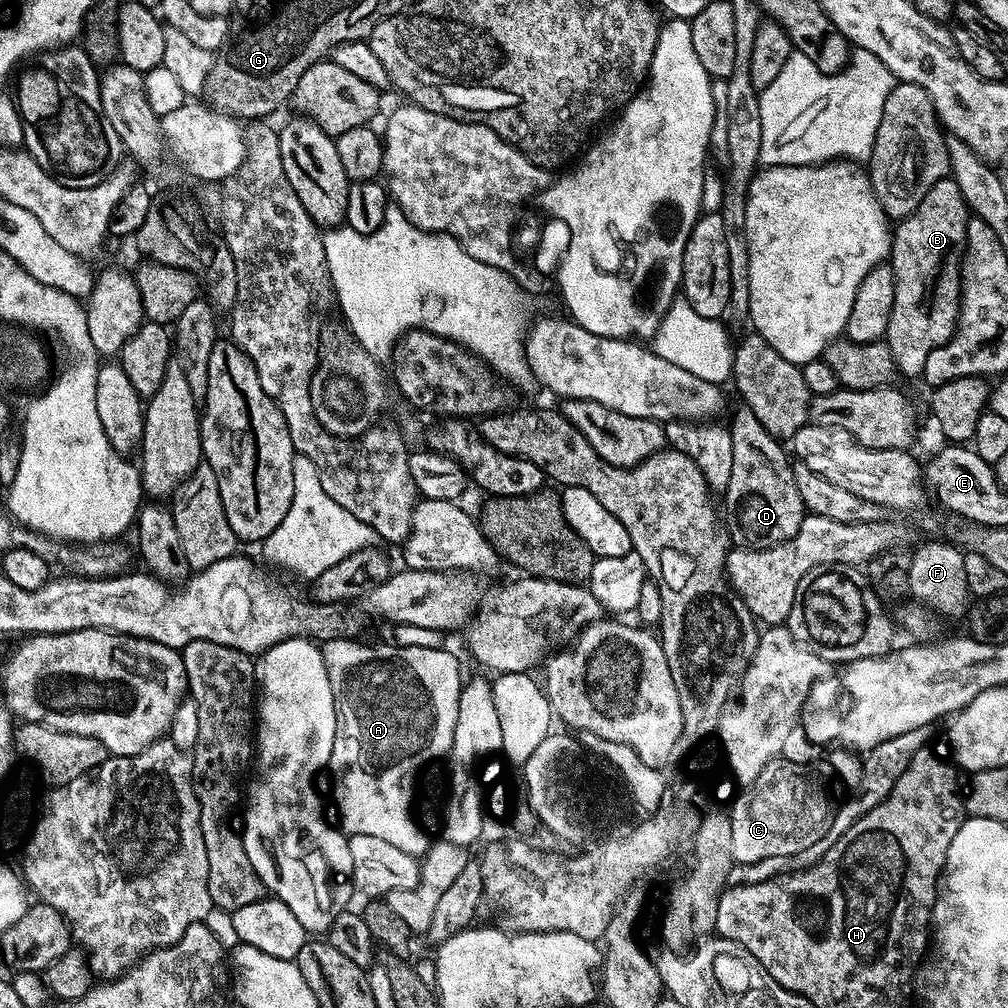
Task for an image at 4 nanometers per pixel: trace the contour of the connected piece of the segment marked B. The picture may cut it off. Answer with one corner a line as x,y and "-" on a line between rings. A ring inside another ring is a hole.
945,178
935,182
917,208
895,225
890,263
892,273
896,275
896,285
894,286
894,310
890,310
890,326
886,343
899,375
923,377
926,358
930,358
930,354
938,350
938,346
942,346
956,335
960,323
962,269
968,246
966,226
969,219
970,209
968,203
962,198
962,190
958,190
958,182

